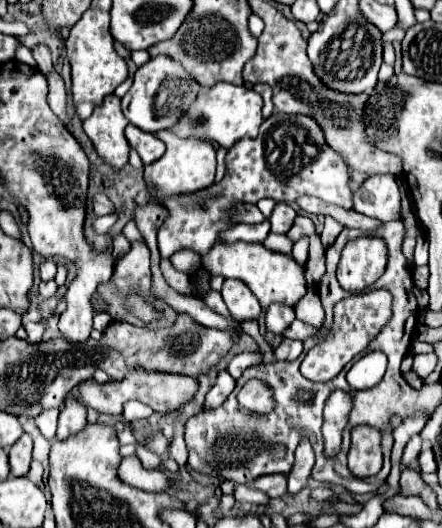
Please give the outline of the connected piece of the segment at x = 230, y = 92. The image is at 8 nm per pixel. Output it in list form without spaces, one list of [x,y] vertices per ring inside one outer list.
[[[217,83],[209,89],[203,89],[203,93],[199,93],[195,101],[191,101],[189,109],[185,109],[181,121],[169,127],[169,131],[177,137],[197,137],[203,141],[215,141],[221,147],[229,149],[241,137],[257,137],[259,125],[263,123],[261,107],[263,101],[253,89],[237,87],[231,83]]]

